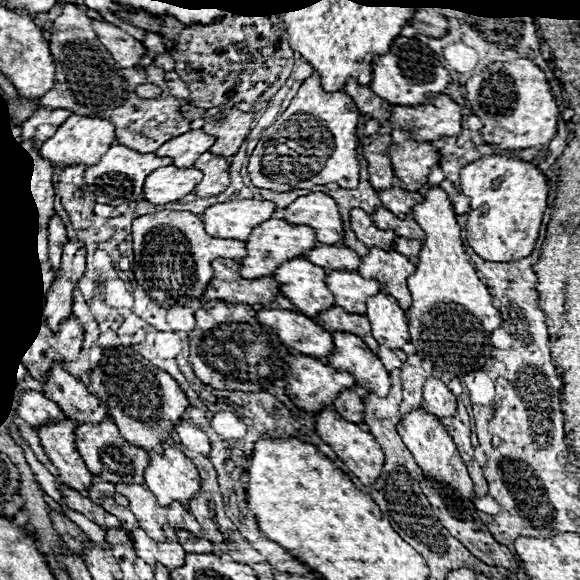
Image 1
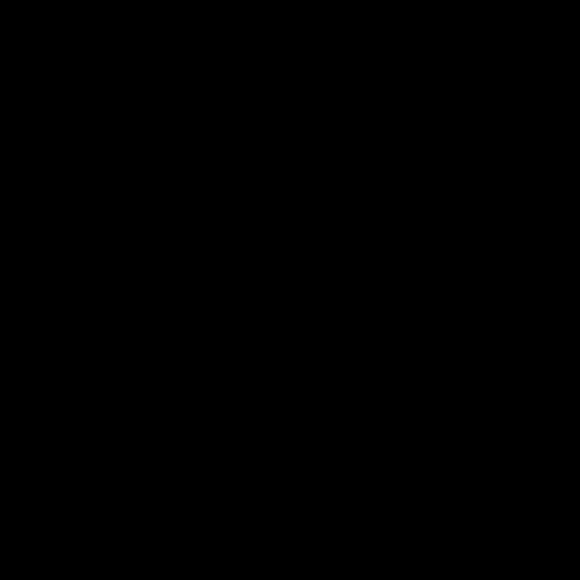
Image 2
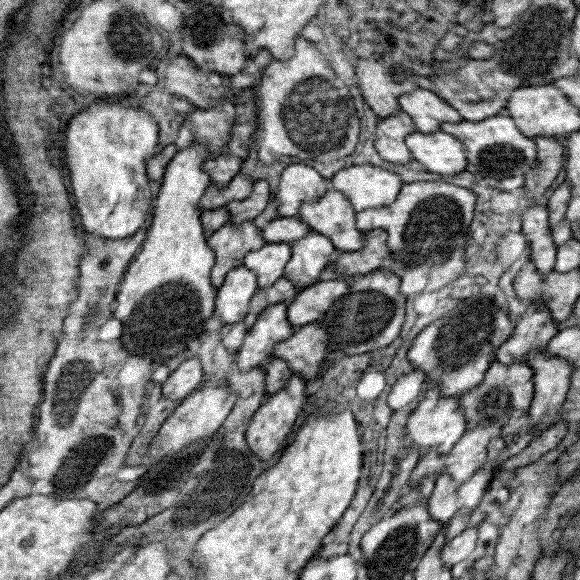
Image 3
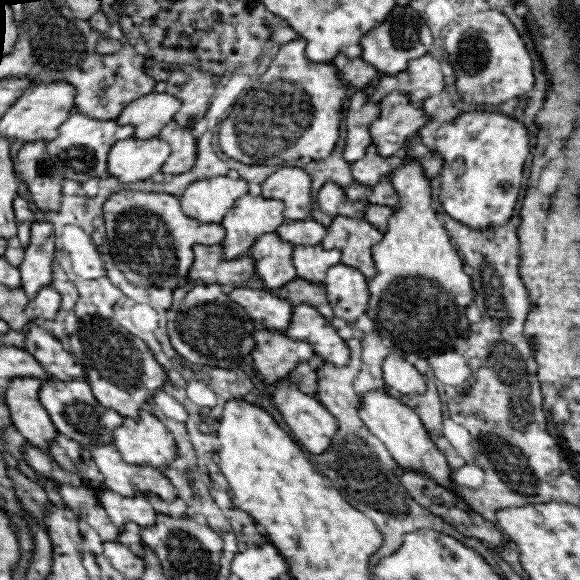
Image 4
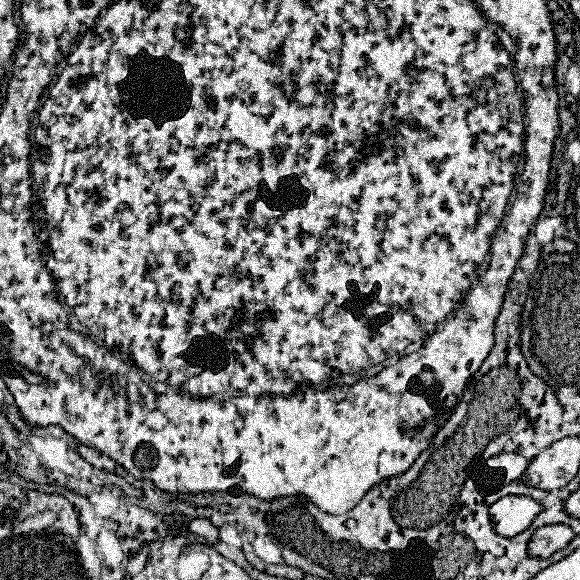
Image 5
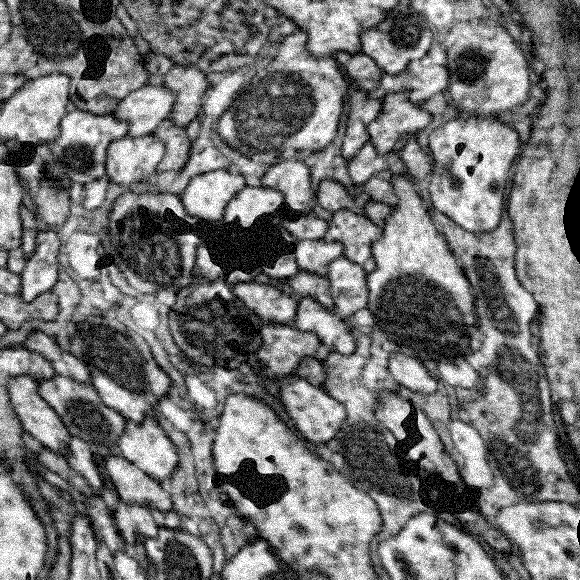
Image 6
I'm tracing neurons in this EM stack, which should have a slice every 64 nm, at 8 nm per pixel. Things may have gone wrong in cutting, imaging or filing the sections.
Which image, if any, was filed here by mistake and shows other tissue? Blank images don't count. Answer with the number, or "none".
5

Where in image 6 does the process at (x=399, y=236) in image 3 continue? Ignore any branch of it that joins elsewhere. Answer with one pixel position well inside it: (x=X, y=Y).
(x=155, y=243)

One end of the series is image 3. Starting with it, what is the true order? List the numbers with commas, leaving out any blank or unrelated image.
3, 1, 4, 6

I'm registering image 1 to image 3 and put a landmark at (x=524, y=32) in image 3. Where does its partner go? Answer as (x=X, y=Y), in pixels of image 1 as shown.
(x=101, y=67)

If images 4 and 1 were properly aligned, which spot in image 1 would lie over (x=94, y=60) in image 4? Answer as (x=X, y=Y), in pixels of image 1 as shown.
(x=139, y=103)

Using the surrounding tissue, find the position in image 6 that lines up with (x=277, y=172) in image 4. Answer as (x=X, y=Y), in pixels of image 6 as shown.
(x=274, y=167)

